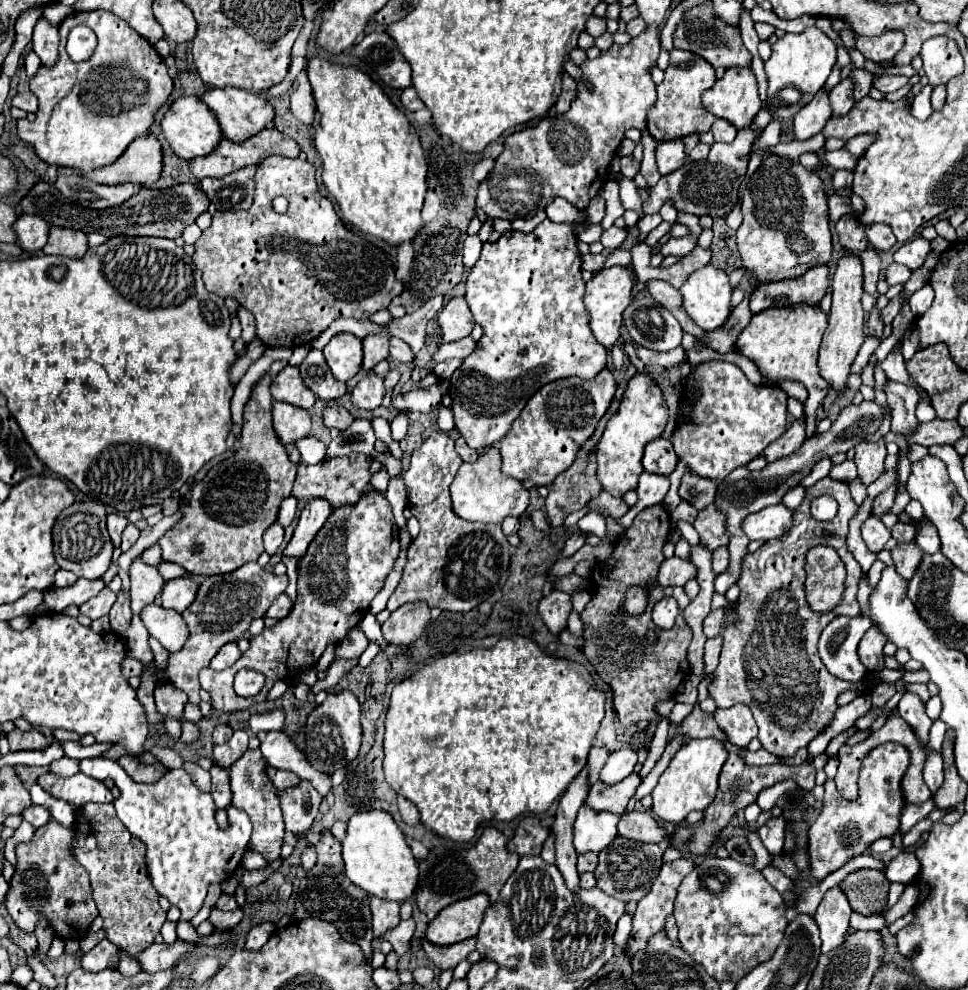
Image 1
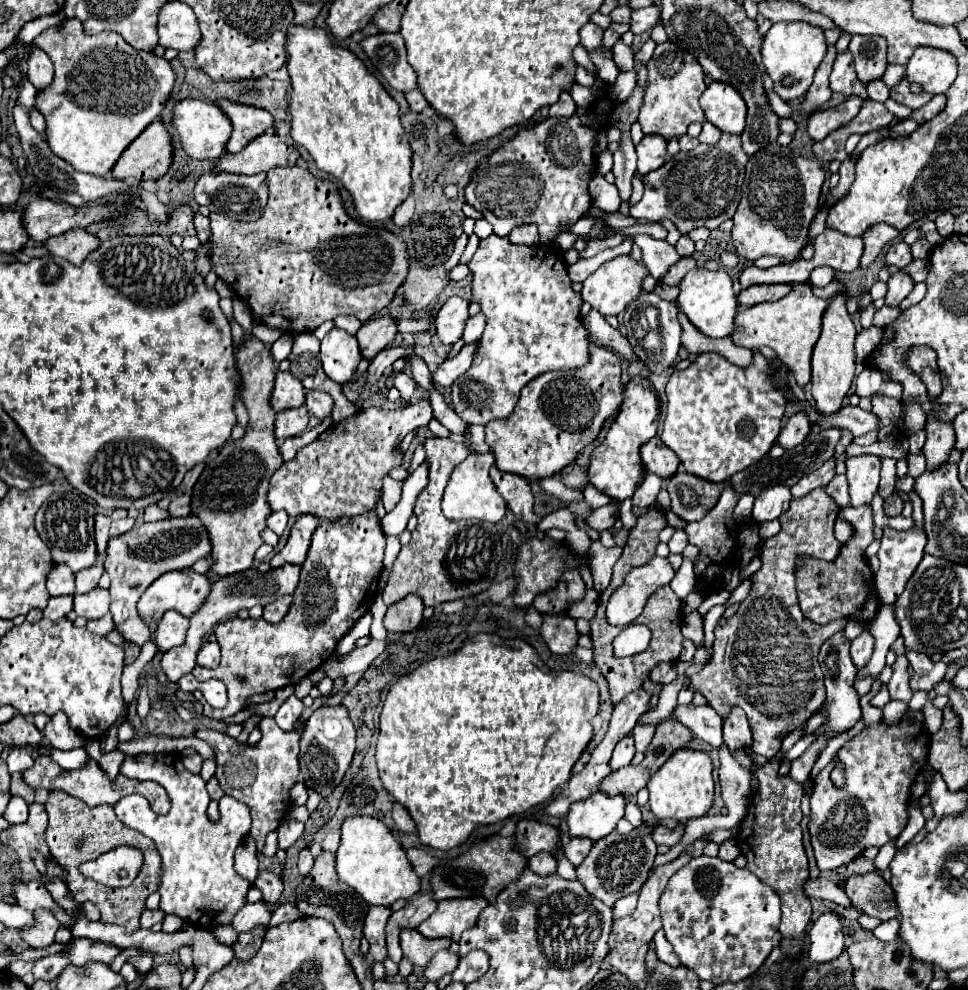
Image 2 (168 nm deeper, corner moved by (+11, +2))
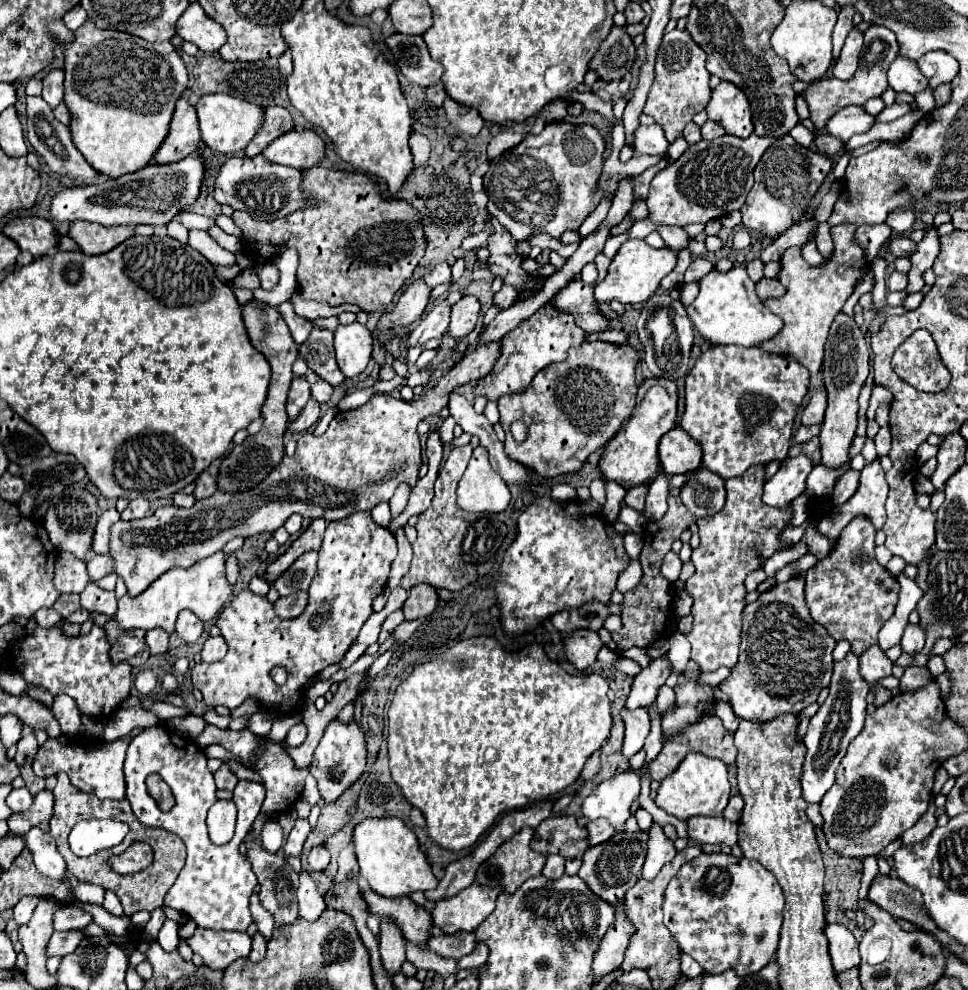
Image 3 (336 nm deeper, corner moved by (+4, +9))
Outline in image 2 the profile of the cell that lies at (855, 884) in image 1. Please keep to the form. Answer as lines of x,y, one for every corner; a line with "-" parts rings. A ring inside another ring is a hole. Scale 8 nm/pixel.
878,872
848,878
844,890
856,910
882,922
898,918
898,904
892,886

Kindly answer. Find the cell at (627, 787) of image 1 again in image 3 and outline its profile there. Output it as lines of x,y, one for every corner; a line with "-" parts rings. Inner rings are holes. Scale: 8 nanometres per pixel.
705,715
703,719
699,719
697,723
691,723
687,725
683,731
677,731
671,739
665,739
663,743
663,749
659,751
659,755
649,763
647,767
647,773
651,779
655,781
661,781
665,779
669,773
675,771
675,767
679,765
679,761
683,761
683,757
689,753
689,751
699,751
707,757
717,757
721,759
723,763
727,765
735,765
735,757
737,757
737,749
733,745
733,733
727,733
721,719
715,717
715,715

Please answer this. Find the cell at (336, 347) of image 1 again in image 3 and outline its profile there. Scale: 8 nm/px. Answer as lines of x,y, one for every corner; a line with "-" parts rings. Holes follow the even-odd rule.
361,323
339,325
335,329
335,357
345,377
357,377
363,373
371,359
371,331

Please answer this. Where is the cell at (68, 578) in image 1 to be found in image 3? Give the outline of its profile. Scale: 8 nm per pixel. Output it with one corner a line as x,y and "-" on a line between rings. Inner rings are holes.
59,553
55,561
55,587
59,593
81,593
89,585
85,561
71,553

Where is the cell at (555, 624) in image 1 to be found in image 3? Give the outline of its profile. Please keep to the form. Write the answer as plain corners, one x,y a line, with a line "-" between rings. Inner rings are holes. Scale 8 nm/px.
577,629
575,633
571,633
571,637
563,637
563,645
567,659
579,671
585,671
589,665
595,663
597,651
601,649
603,641
597,633
591,633
591,629

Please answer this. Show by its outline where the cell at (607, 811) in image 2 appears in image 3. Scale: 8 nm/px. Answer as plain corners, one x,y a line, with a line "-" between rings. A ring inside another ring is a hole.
633,771
619,773
593,789
583,801
583,817
587,821
607,819
615,829
631,817
631,805
639,795
639,775

